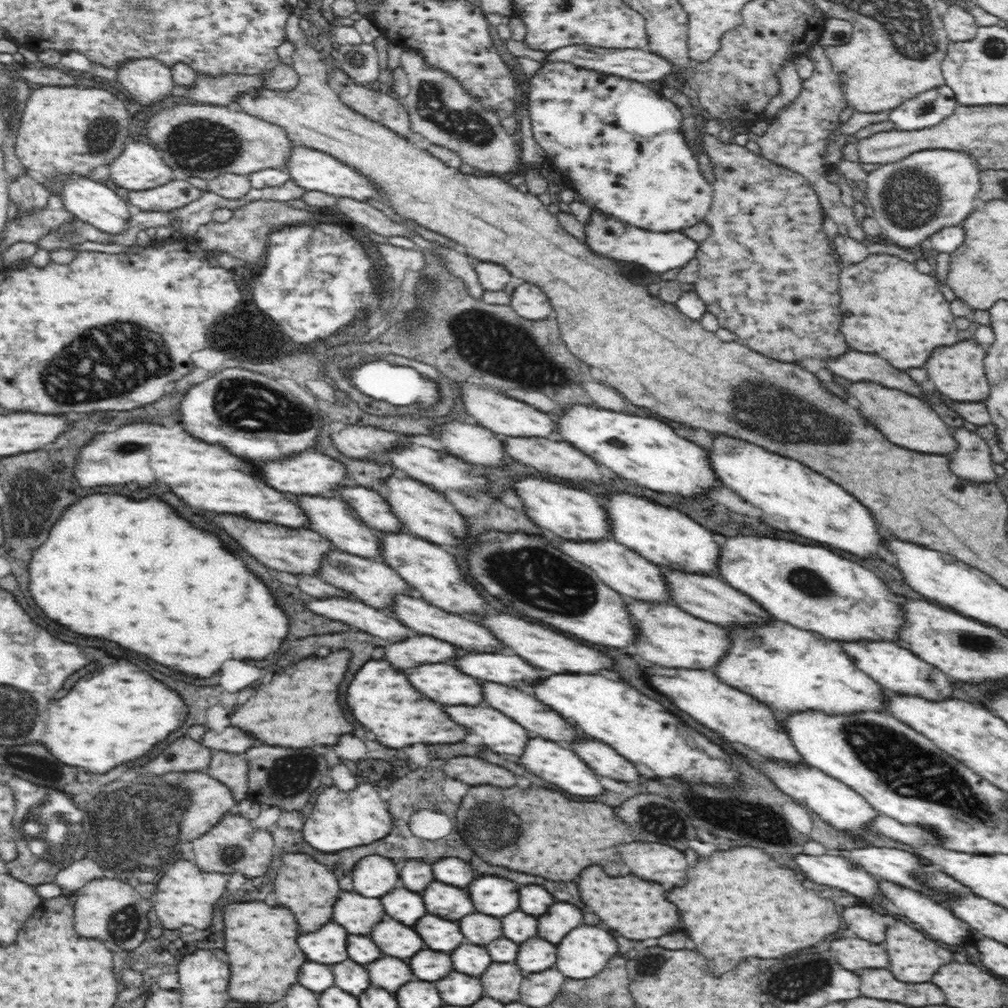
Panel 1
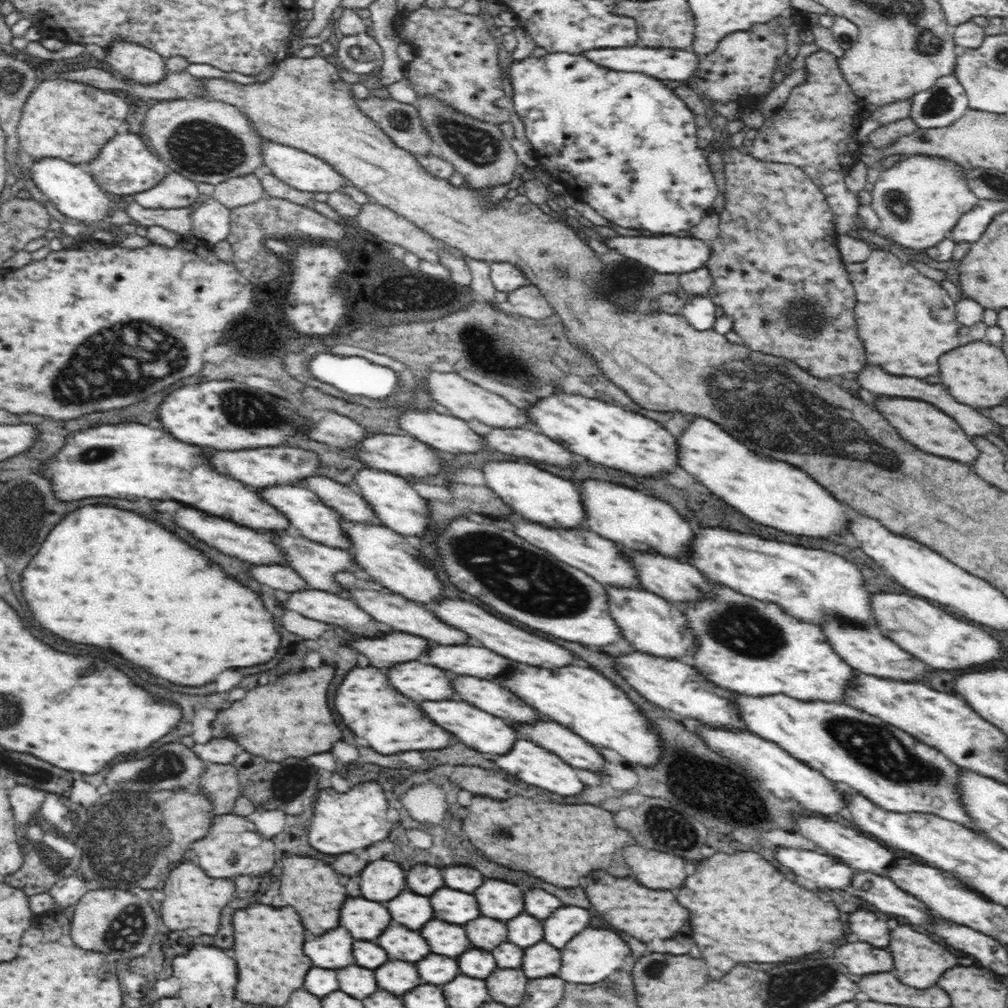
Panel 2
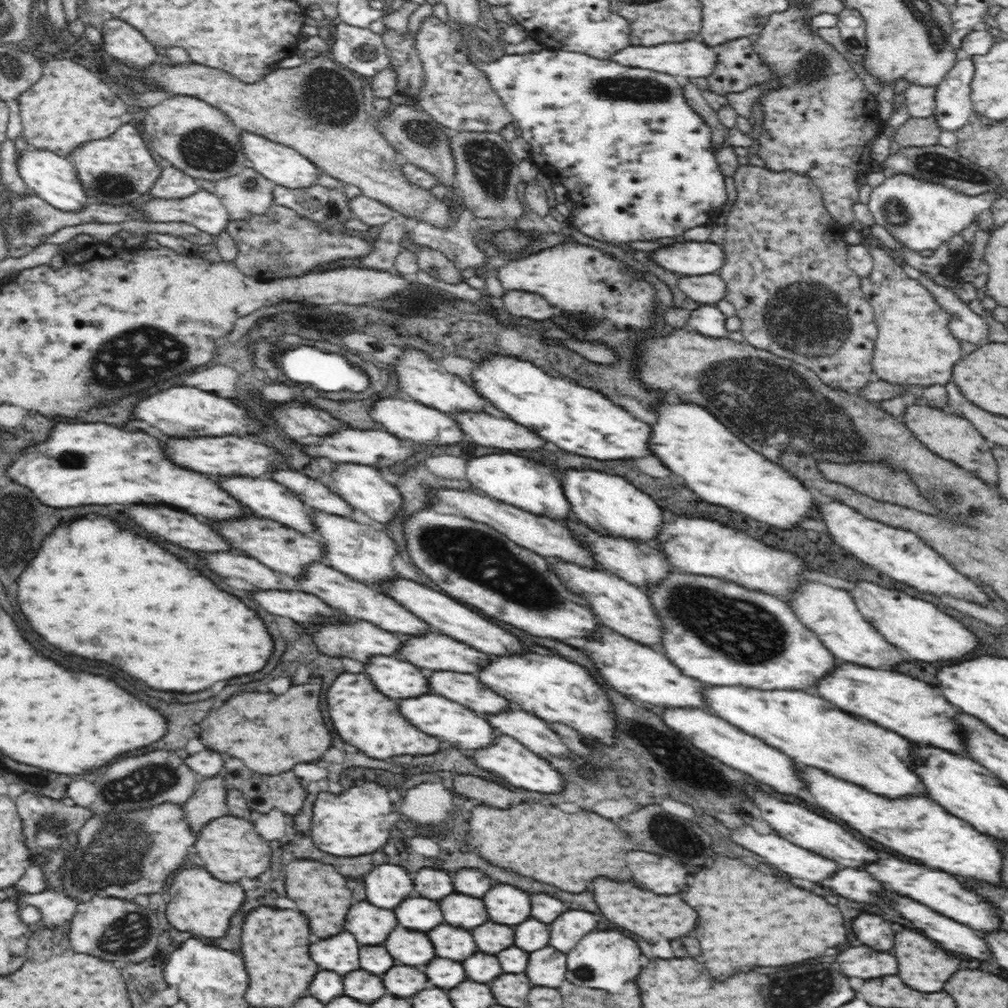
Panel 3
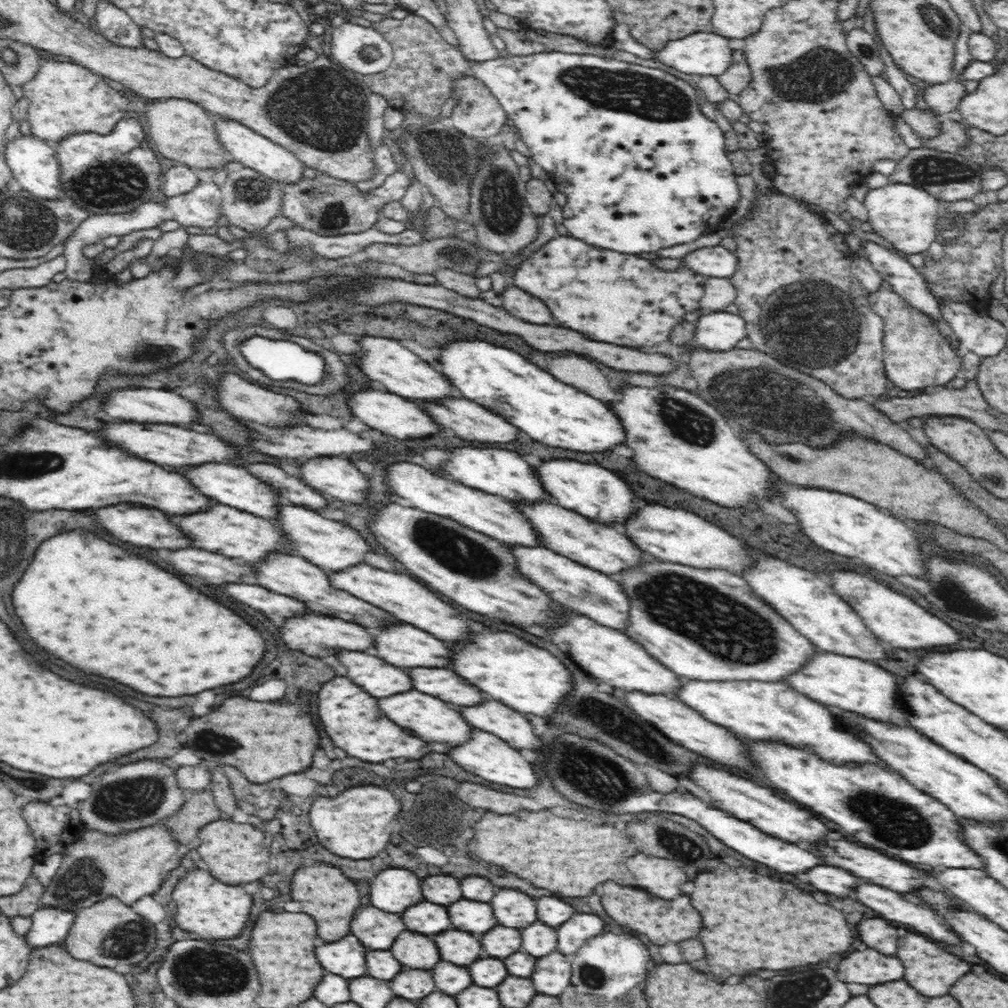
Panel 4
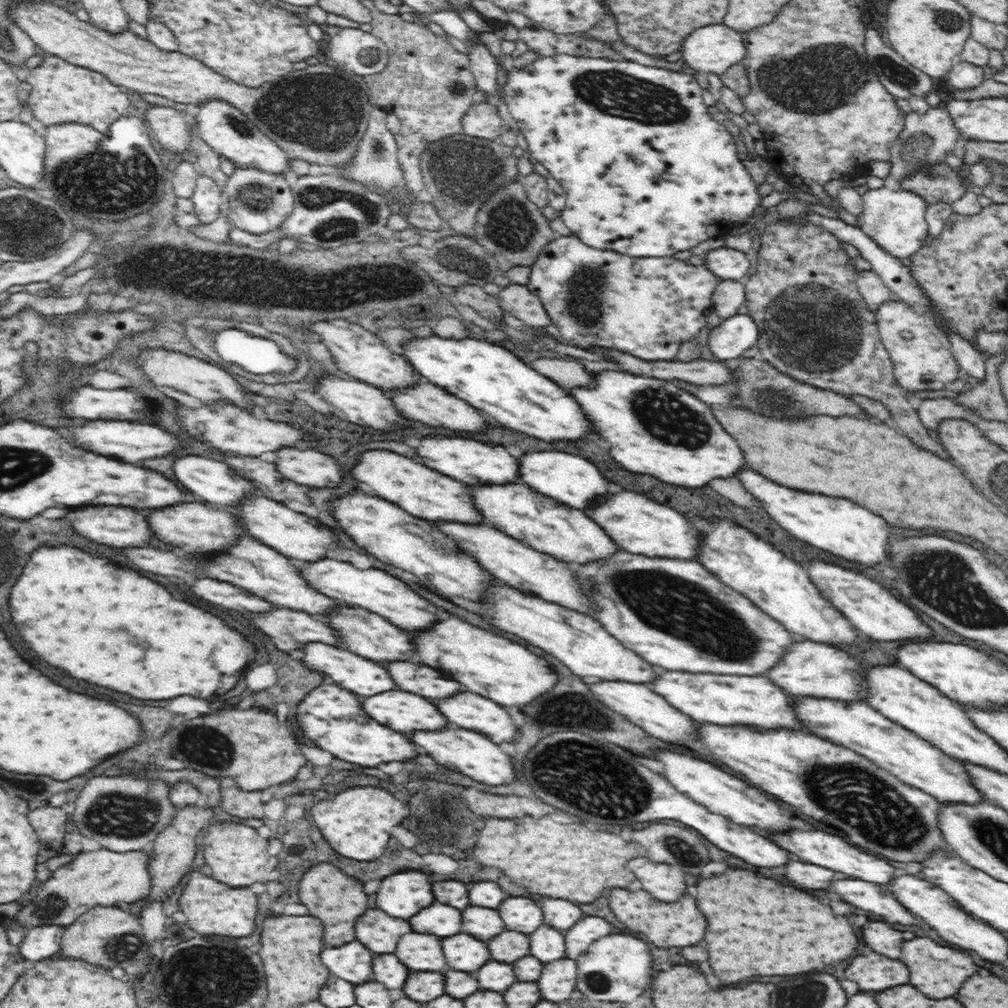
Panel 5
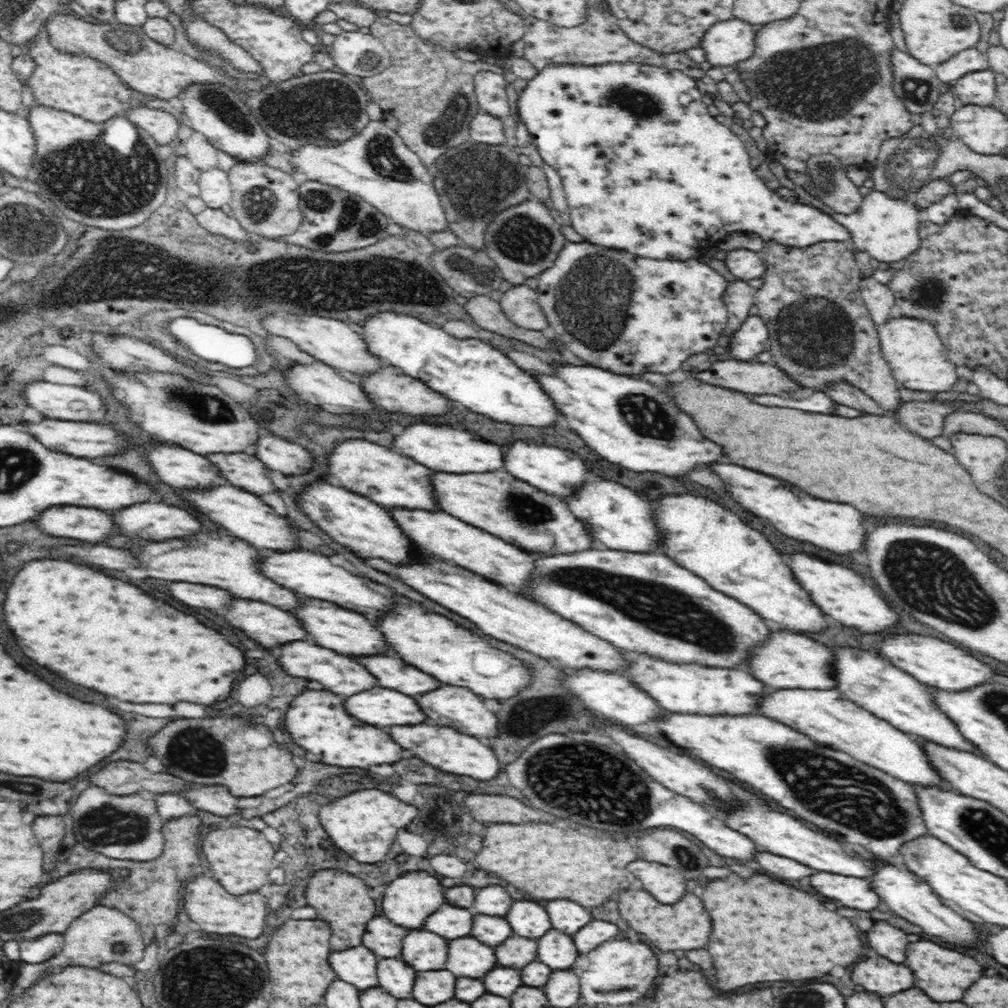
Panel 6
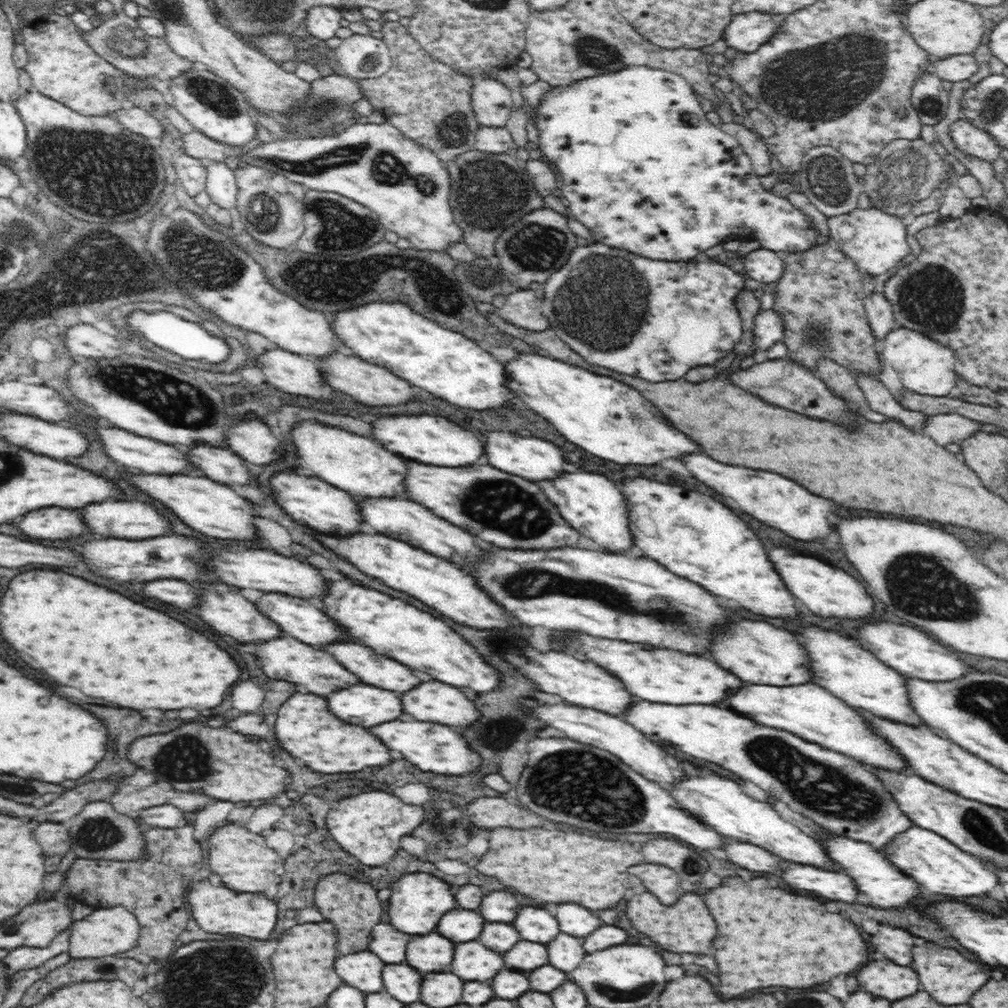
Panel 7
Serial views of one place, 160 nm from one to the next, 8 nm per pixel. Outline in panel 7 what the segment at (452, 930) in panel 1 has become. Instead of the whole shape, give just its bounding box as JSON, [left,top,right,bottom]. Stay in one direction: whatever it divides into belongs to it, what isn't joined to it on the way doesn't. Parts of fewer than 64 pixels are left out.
[450,940,504,980]

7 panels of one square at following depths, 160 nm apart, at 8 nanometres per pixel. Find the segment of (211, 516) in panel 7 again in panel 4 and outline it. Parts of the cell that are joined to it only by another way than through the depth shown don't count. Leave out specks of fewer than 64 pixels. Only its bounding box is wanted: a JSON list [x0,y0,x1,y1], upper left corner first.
[280,504,376,573]

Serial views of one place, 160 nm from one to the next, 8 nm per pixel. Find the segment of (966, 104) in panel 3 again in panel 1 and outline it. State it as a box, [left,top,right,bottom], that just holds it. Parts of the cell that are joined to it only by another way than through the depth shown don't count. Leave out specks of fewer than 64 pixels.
[888,85,958,131]

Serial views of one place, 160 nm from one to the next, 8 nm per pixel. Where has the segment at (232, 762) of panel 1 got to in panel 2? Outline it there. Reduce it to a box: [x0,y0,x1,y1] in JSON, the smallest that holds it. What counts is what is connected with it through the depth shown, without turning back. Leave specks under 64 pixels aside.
[200,763,242,816]

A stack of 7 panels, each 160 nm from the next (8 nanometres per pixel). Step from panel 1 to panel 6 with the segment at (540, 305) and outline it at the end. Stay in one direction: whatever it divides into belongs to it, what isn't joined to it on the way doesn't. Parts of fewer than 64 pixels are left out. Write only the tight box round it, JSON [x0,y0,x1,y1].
[499,284,548,331]

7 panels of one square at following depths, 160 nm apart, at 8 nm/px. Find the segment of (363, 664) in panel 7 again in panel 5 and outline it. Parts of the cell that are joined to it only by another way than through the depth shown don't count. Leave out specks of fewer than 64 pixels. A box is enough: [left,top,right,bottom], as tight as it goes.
[388,662,462,698]

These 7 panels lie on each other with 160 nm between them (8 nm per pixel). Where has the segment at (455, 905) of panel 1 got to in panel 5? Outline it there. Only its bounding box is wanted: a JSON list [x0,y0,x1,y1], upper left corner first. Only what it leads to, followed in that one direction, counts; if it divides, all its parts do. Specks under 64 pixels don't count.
[462,906,504,942]

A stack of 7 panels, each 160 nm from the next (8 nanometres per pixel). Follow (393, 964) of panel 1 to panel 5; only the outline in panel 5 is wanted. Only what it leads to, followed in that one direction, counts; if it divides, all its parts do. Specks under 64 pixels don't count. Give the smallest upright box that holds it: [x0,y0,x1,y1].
[404,972,444,1002]

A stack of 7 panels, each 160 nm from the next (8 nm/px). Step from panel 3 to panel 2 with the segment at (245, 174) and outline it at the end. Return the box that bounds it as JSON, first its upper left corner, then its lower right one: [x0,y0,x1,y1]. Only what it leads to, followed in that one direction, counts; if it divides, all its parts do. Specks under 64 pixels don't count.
[211,174,267,209]

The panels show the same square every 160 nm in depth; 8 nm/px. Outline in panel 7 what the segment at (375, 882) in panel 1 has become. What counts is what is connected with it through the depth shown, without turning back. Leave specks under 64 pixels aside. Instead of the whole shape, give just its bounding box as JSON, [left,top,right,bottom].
[388,872,456,934]

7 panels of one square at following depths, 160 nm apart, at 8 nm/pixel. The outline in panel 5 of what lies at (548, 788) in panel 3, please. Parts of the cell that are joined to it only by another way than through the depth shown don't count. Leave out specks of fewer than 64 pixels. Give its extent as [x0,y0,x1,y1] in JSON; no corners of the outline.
[412,728,514,786]

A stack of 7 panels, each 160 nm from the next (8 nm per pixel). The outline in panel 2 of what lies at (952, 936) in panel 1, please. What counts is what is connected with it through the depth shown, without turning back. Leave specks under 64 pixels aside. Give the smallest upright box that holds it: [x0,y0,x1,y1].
[852,872,936,926]

